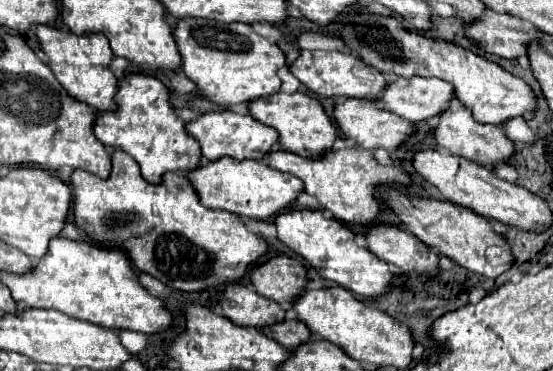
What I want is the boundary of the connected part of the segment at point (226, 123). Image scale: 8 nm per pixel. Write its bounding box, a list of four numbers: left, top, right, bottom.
[186,110,278,160]

